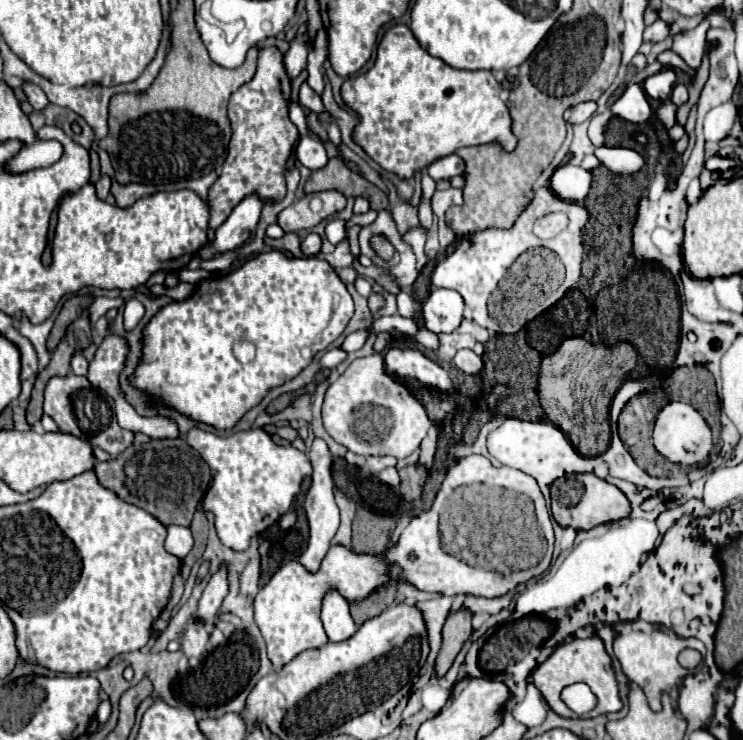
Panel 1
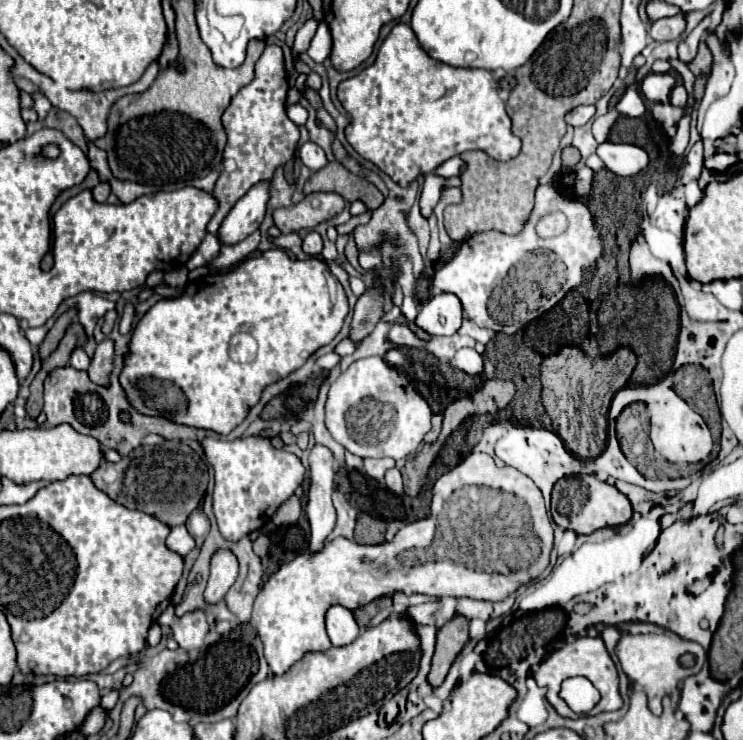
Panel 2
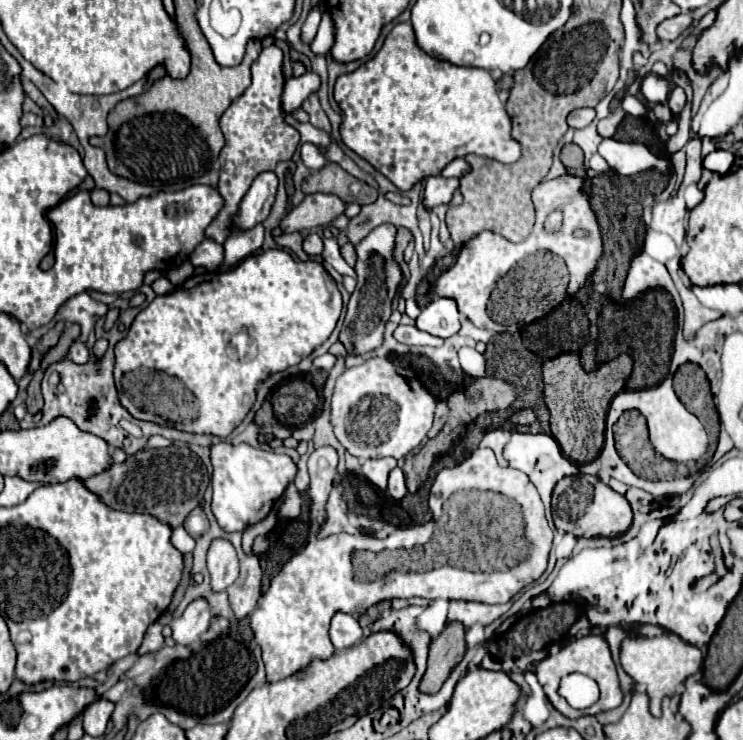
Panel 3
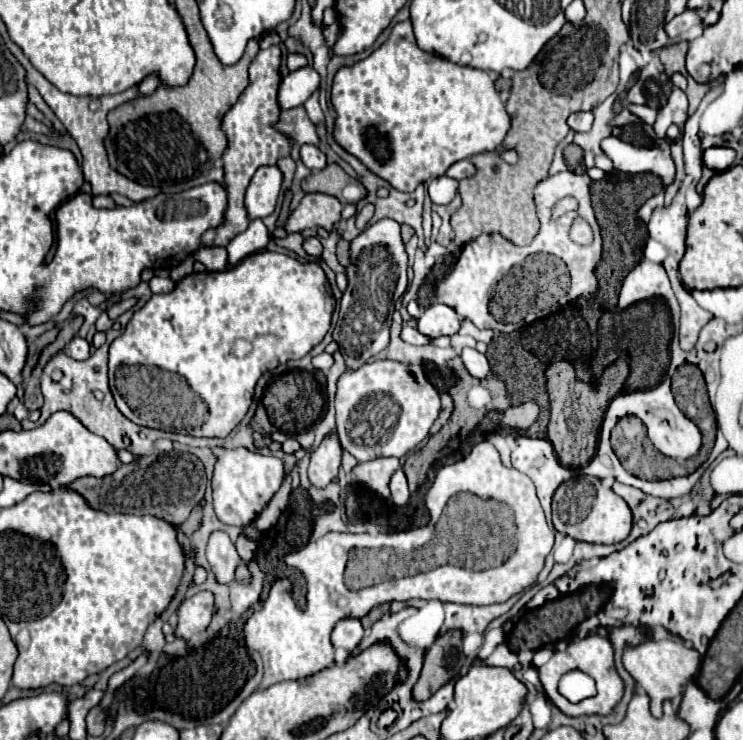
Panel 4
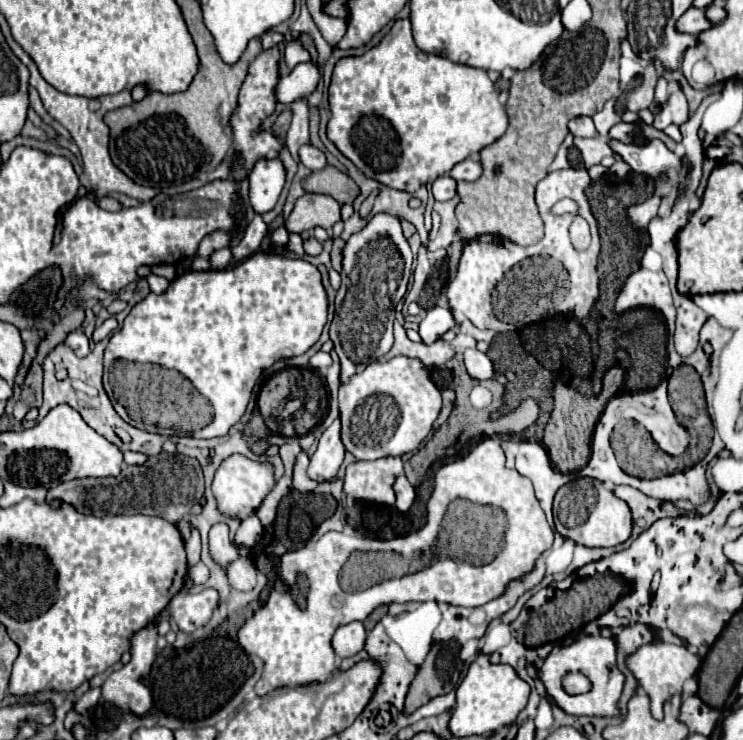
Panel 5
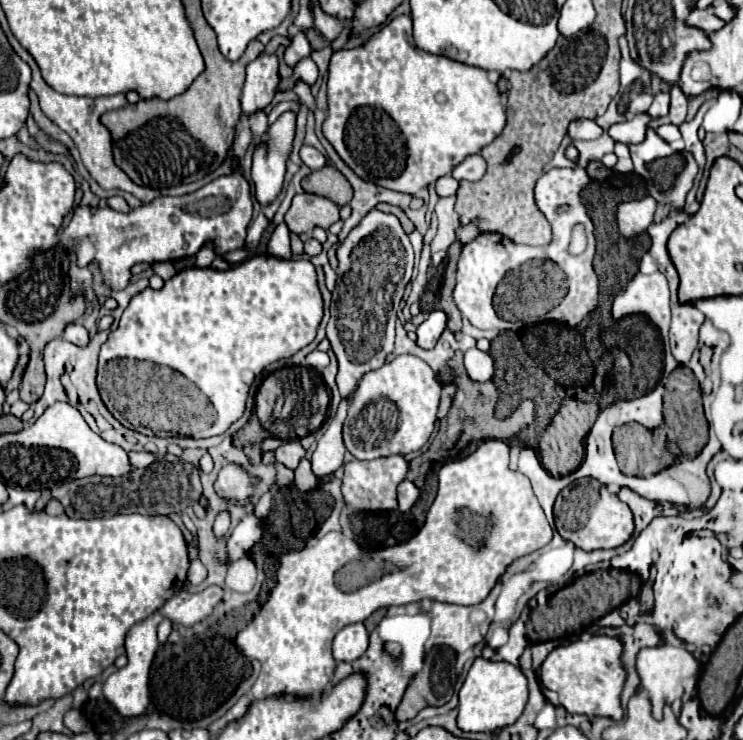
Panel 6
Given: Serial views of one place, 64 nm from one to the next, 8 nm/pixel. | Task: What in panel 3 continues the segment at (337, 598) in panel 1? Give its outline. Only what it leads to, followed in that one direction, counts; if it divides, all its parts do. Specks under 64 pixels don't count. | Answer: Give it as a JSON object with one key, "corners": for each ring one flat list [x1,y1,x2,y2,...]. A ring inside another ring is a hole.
{"corners":[[336,612,330,622,330,640,336,650,344,650,354,646,362,638,362,628,352,614]]}

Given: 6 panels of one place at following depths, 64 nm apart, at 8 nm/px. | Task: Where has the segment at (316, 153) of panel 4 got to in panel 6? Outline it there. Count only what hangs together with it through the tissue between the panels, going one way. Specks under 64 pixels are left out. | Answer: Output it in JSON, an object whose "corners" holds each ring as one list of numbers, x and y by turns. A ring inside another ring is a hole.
{"corners":[[302,146,300,148,300,158,302,162,310,168,310,170,320,170,322,166,326,166,326,158,324,154,320,154,316,148,312,146]]}

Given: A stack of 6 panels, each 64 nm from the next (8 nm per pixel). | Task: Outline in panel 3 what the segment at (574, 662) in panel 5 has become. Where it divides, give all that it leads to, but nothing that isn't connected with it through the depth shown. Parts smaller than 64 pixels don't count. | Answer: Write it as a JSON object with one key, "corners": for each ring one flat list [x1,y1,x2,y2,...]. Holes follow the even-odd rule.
{"corners":[[589,634,582,638,575,638,566,644,564,648,560,648,558,652,546,656,538,666,536,666,536,676,538,676,538,682,540,686,544,688,548,700,552,702,552,706,568,716,568,718,580,718,582,714,598,714,598,712,606,712,606,710,612,710,612,708,618,708,622,704,622,692,620,692,620,684,618,684,618,676,616,676,616,666,614,666,614,660,610,656,610,648,606,644,606,640,602,638,602,635],[572,672,582,672,586,676,590,676,594,682,598,682,600,686,600,700,586,708,586,710,574,710,562,696,558,696,558,682,562,676,568,676]]}

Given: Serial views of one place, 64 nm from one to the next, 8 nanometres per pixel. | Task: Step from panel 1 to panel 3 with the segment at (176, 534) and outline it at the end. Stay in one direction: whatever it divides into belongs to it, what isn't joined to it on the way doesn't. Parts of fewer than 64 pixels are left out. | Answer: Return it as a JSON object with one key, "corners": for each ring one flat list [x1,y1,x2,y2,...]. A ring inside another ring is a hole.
{"corners":[[182,526,172,530,172,538,170,538,170,542,172,542,172,546,178,548,182,554,194,550,194,538,192,538,192,536,182,528]]}

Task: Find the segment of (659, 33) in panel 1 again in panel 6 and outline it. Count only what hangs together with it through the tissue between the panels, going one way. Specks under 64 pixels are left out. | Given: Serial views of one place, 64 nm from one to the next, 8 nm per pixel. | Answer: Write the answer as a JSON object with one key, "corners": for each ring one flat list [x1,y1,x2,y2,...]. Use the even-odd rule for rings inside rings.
{"corners":[[692,8,692,12,688,14,688,20,686,20,688,26,692,28,700,28,704,32,714,32,714,30,720,30,724,26,724,22,720,18,716,18,710,8,706,10,698,10,698,8]]}

